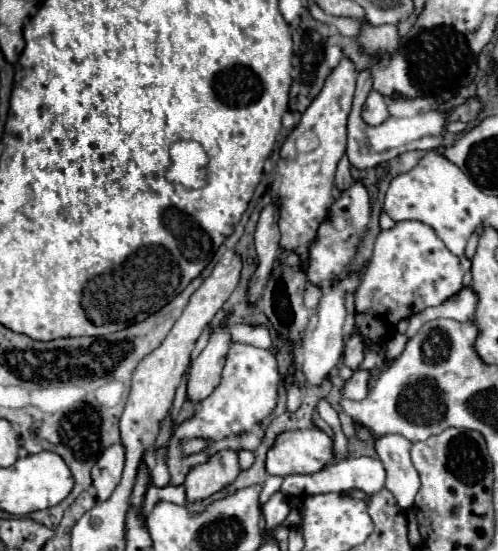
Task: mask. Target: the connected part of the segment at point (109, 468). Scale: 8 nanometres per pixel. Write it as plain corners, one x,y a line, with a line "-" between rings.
115,444
109,450
105,450
101,454
101,458
97,460
97,464
93,466
91,478
93,478
93,486
97,490
99,502
107,500
113,494
117,482
121,480
123,460
125,460
125,450
121,450
121,444

